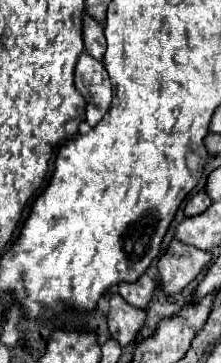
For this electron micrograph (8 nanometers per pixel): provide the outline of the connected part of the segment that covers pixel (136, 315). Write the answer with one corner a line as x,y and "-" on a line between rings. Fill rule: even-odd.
117,292
111,294
111,308
109,308
107,324
109,324
111,336
121,346
127,346
135,340
137,332
145,326
145,318
147,318
145,310
137,310
129,306

